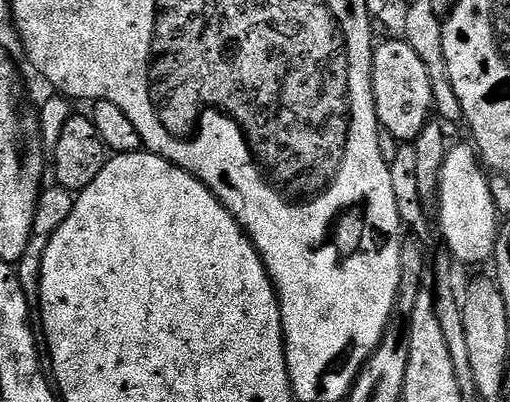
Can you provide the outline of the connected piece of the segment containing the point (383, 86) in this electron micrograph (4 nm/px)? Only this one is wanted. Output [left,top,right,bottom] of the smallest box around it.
[373,37,435,145]

